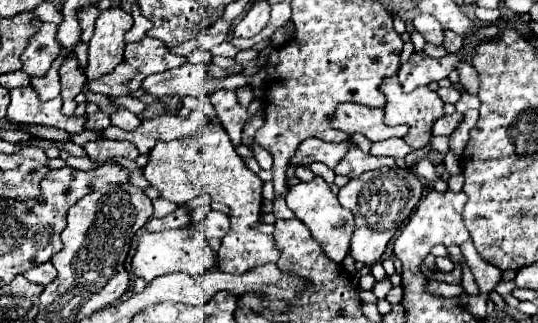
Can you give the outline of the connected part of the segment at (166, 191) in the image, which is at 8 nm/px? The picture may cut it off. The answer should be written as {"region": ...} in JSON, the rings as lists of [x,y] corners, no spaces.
{"region":[[[205,122],[193,136],[183,136],[171,142],[157,142],[149,152],[149,162],[143,168],[143,176],[153,188],[161,192],[161,198],[167,198],[175,204],[189,202],[199,194],[209,194],[211,200],[223,202],[233,210],[231,230],[222,239],[221,248],[217,252],[221,270],[231,274],[245,274],[255,266],[277,262],[280,258],[281,252],[275,246],[273,236],[253,228],[261,216],[263,182],[245,166],[221,124]]]}

